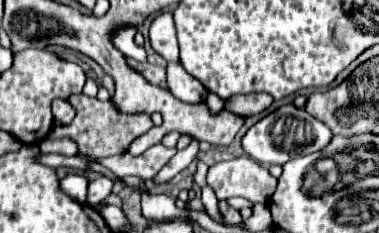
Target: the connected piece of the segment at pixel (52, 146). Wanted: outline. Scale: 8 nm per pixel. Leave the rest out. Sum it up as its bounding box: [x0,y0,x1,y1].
[40,138,78,156]

